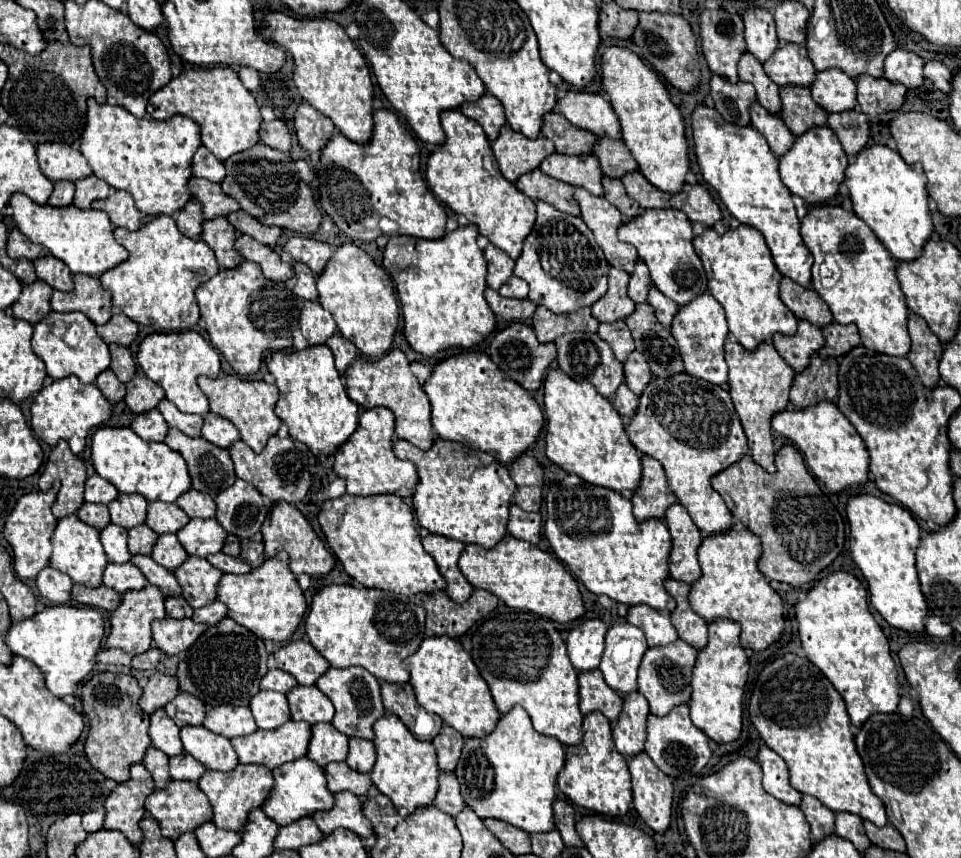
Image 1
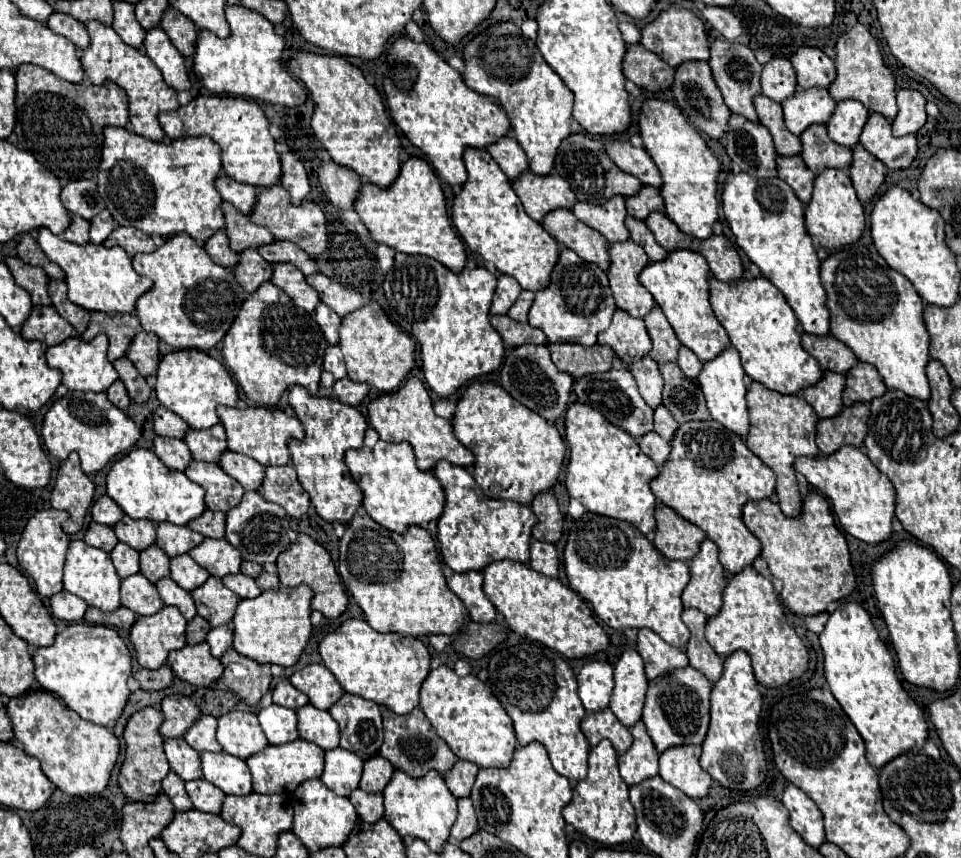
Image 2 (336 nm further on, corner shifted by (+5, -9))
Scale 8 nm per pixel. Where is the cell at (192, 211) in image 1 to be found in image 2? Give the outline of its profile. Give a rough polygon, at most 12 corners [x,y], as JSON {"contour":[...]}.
{"contour":[[225,232],[205,242],[205,250],[219,266],[239,264],[237,252],[229,248]]}

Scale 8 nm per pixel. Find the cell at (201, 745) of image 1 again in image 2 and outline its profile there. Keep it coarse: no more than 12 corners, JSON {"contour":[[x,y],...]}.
{"contour":[[201,752],[203,778],[225,794],[253,792],[245,760]]}

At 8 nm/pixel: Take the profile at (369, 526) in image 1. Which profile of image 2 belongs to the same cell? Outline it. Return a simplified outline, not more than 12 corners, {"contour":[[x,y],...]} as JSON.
{"contour":[[355,516],[339,576],[377,632],[453,636],[469,618],[435,540]]}

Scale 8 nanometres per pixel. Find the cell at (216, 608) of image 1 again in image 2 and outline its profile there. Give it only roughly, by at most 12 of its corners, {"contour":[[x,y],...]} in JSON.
{"contour":[[233,626],[213,628],[207,636],[211,654],[221,658],[233,646]]}

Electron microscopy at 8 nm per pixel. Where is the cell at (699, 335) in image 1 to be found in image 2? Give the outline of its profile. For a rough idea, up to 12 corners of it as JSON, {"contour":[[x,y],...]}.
{"contour":[[729,346],[699,374],[711,418],[749,434],[747,382]]}

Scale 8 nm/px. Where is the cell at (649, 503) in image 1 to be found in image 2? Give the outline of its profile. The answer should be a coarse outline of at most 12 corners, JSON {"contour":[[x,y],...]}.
{"contour":[[657,506],[655,548],[669,560],[691,562],[707,534]]}

